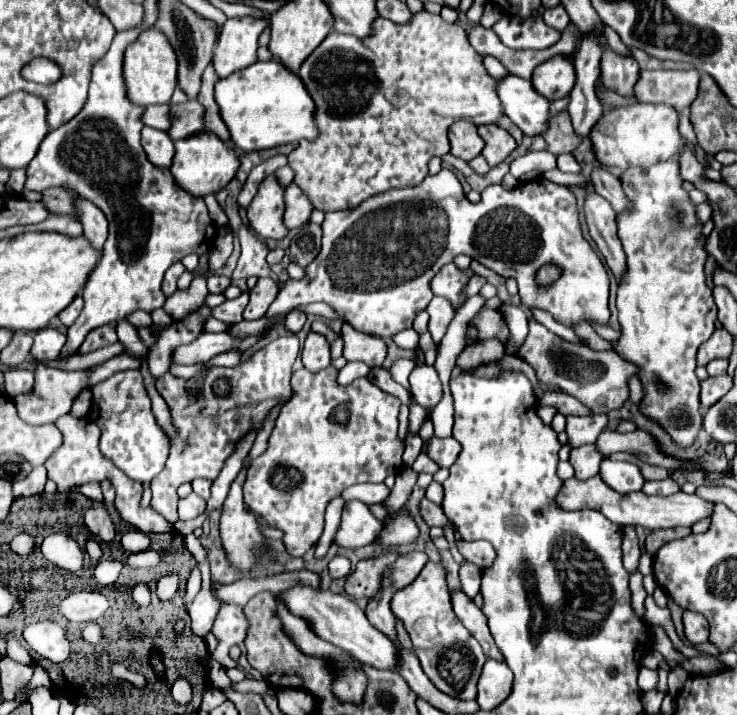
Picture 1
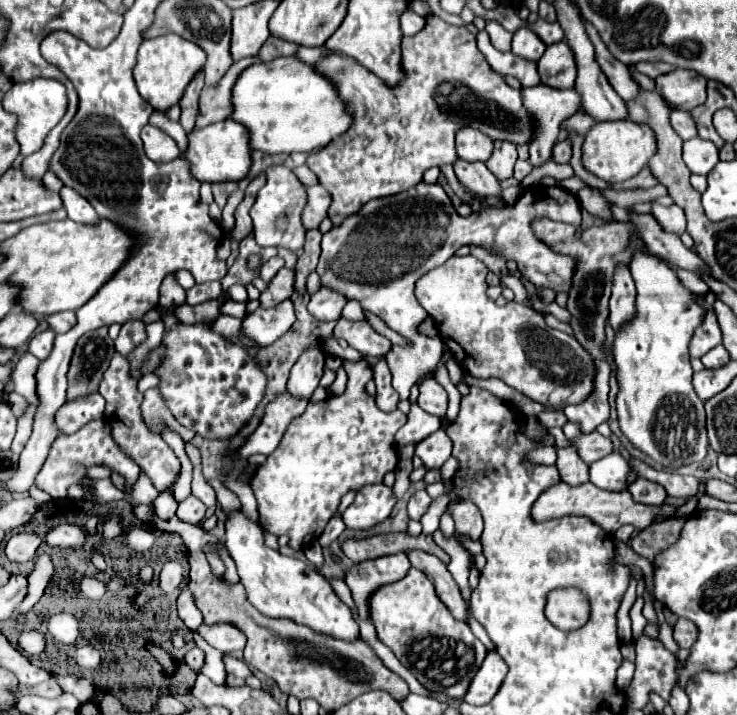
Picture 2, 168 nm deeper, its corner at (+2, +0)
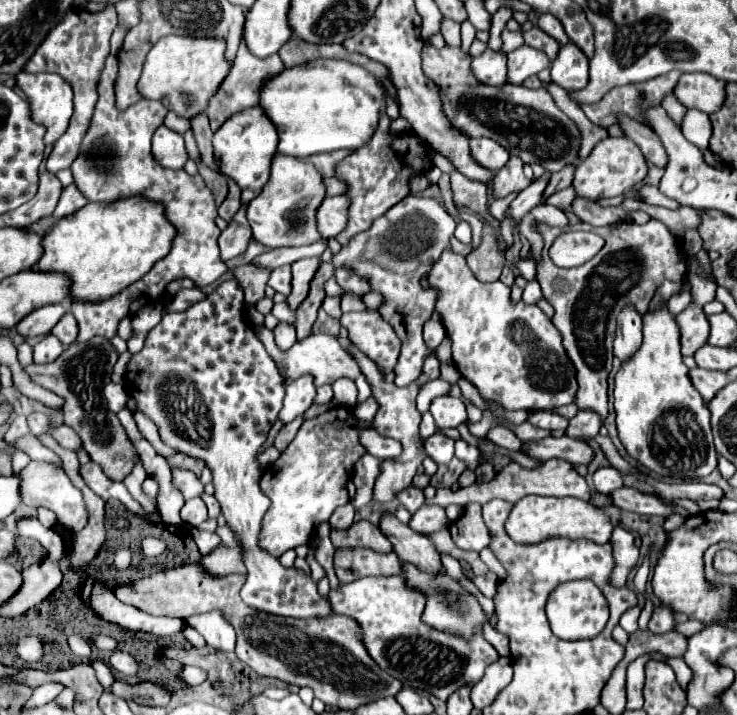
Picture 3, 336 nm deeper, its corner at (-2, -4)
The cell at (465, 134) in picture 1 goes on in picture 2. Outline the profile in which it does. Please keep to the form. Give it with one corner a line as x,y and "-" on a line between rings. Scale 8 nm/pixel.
471,126
457,132
457,154
467,162
487,162
493,152
493,140

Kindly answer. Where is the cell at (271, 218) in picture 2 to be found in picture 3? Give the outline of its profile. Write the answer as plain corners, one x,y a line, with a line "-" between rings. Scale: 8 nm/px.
277,154
271,164
271,178
261,194
249,202
247,220
253,230
253,238
267,248
281,246
305,246
317,242
321,236
315,226
315,212
325,198
323,178
317,174
313,164
301,162
293,156

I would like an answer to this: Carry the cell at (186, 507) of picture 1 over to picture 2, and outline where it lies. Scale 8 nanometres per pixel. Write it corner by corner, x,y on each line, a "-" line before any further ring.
187,496
183,502
179,502
179,508
177,508
177,516
185,522
193,522
193,524
199,524
203,518
205,518
205,504
195,498
195,496

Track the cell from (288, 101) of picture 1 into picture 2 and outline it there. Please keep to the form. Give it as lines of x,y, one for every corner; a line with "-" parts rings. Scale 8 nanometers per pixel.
277,58
273,62
257,62
249,66
233,88
233,114
235,122
241,122
251,136
251,148
267,154
291,154
291,152
315,152
327,146
333,138
345,134
353,124
353,116
347,110
347,102
341,100
333,82
327,82
323,74
315,70
313,64
301,62
299,58

